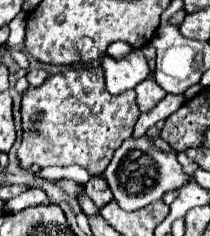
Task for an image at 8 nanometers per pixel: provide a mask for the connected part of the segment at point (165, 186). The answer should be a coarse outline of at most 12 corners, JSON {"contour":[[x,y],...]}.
{"contour":[[144,135],[116,149],[104,179],[124,211],[190,183]]}

